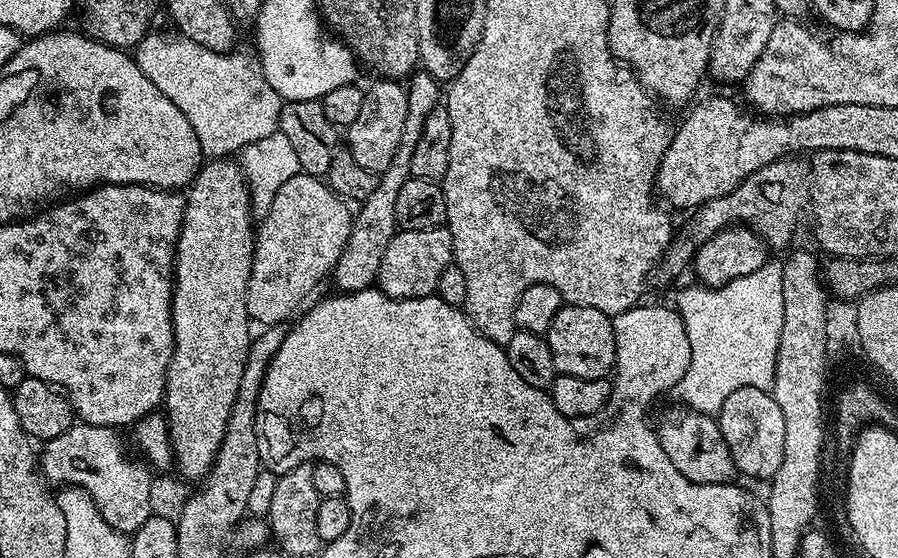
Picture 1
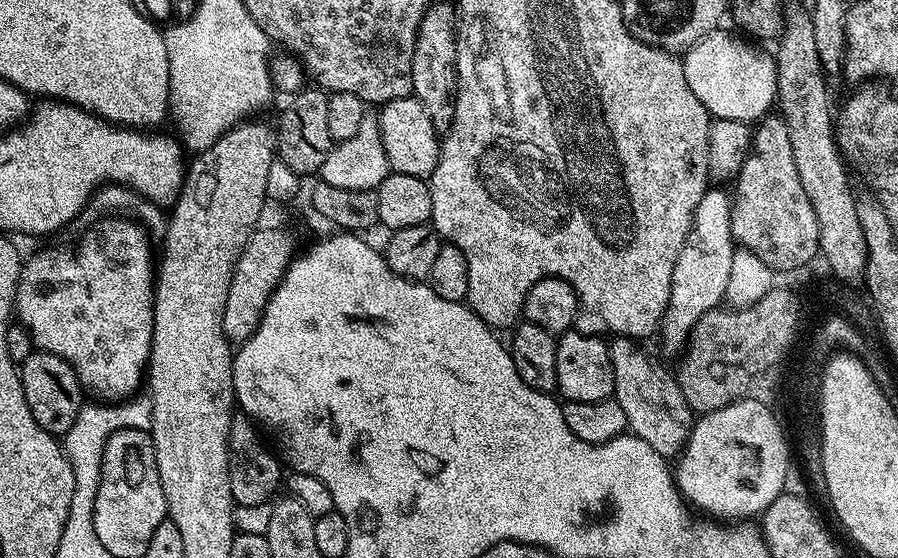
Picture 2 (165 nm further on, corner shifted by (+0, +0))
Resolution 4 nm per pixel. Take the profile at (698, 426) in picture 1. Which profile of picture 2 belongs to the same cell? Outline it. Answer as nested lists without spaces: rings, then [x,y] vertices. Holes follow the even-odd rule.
[[[617,336],[608,344],[616,387],[614,398],[626,414],[631,435],[642,438],[642,442],[648,443],[660,456],[679,457],[684,451],[688,433],[692,431],[694,413],[675,375],[667,372],[654,357],[647,356],[640,347],[630,336]]]

